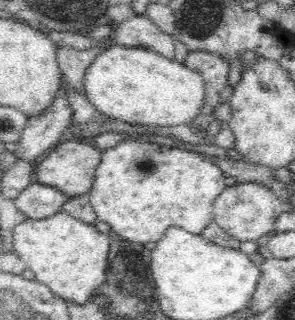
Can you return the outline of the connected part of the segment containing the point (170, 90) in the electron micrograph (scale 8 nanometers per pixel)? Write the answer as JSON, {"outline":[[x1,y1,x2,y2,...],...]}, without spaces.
{"outline":[[113,44,104,50,88,68,84,96,108,119,142,126,176,126,189,124,204,105,204,80,175,60,152,50]]}

